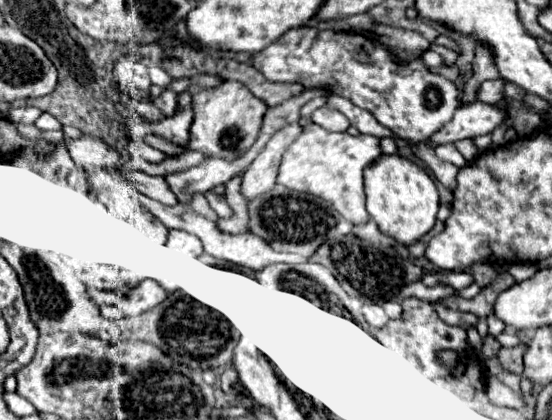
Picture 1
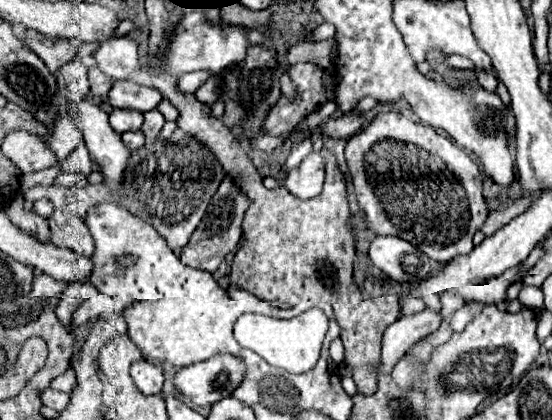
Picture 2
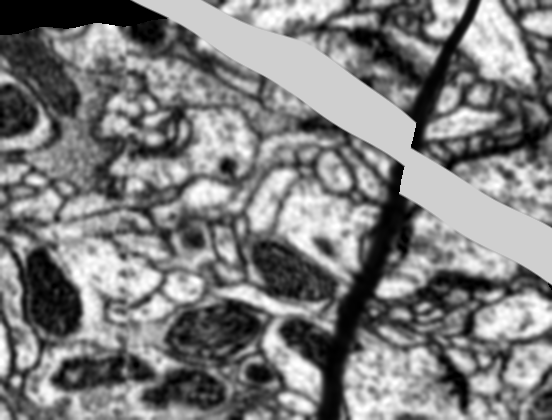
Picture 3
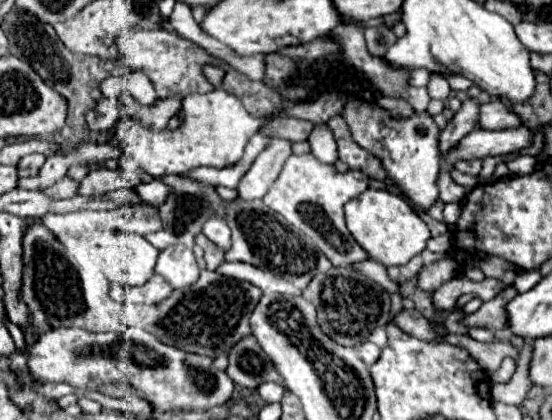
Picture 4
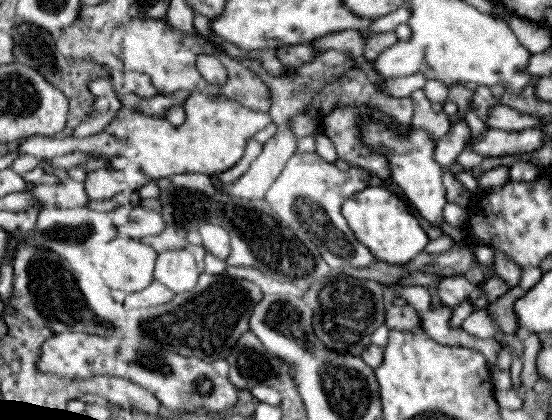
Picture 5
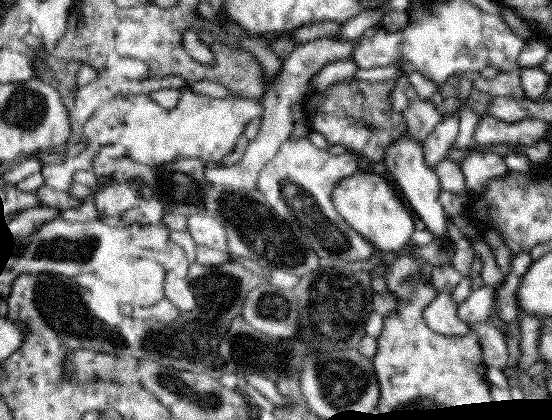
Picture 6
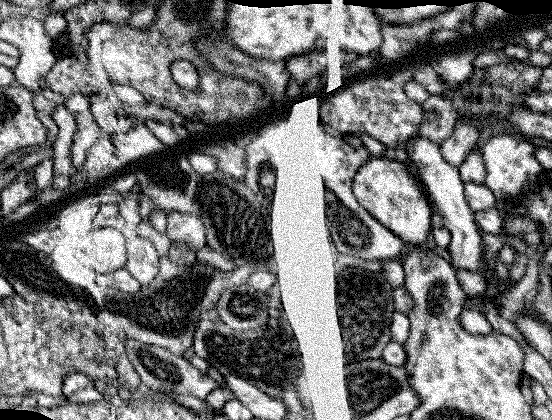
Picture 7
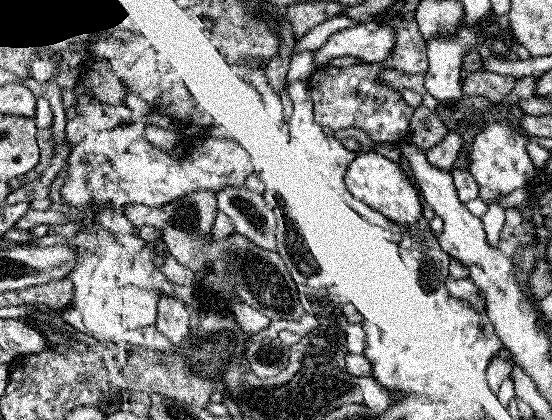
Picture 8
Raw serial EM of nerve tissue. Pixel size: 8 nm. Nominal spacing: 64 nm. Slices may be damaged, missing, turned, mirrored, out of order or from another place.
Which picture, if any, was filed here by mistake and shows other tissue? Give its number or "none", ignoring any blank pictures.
2

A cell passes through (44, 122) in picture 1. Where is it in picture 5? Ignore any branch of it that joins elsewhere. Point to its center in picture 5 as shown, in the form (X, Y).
(25, 164)

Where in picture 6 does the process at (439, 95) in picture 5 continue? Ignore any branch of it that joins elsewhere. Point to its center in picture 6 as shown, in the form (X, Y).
(424, 90)

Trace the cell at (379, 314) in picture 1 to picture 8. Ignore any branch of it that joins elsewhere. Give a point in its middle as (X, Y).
(359, 366)

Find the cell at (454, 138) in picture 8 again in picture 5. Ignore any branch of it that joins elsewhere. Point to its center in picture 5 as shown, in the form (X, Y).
(454, 143)

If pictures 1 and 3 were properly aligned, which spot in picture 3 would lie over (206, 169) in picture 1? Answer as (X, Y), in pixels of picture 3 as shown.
(207, 193)

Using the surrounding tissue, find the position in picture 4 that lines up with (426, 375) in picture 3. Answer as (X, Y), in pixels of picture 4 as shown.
(452, 376)

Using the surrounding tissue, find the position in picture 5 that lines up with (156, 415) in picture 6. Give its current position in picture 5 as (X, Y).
(147, 403)

